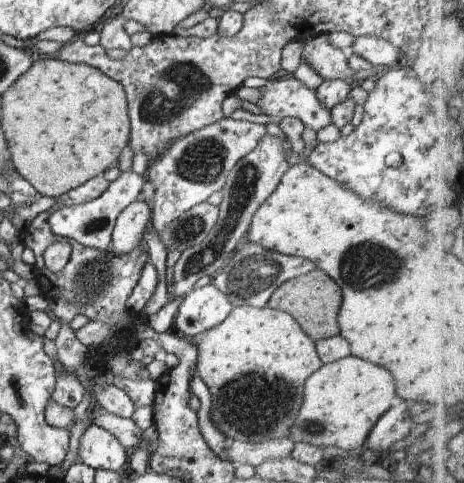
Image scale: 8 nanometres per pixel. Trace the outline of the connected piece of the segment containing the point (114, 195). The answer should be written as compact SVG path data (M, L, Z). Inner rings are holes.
M123 173L117 180L110 182L109 188L101 194L96 200L91 200L87 204L65 205L61 209L51 214L48 219L50 230L63 238L73 238L85 247L90 247L99 251L111 250L112 233L119 217L119 214L138 201L139 195L146 183L146 175L137 175L136 173Z

